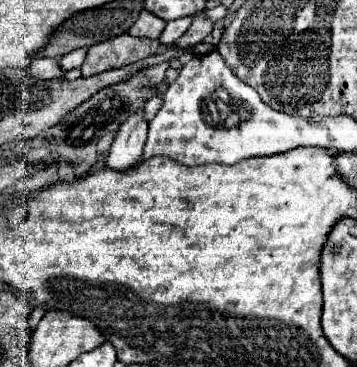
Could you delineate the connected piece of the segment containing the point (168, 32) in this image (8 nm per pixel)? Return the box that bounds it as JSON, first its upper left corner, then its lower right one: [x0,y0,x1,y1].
[159,16,193,46]

